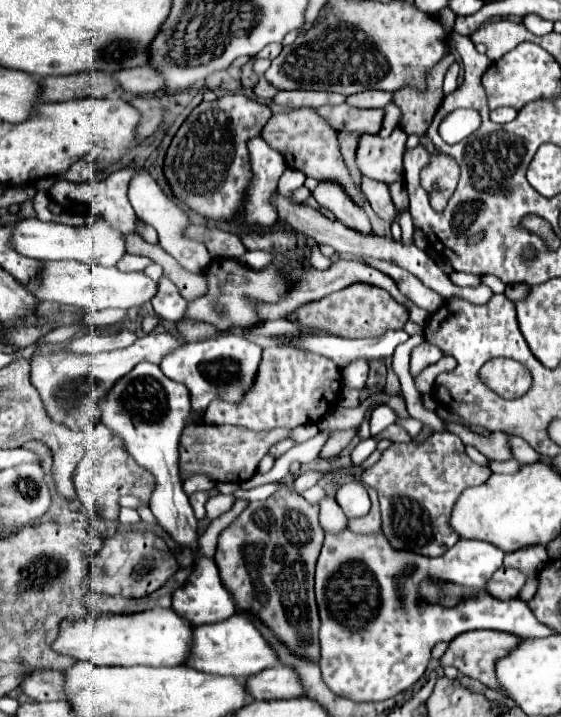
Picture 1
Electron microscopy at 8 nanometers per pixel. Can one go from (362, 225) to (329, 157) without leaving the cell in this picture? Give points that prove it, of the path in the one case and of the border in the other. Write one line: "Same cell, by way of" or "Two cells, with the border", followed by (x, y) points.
Two cells, with the border (319, 181), (335, 181), (338, 185), (342, 186), (342, 189), (346, 190), (346, 193), (358, 205), (361, 205)

